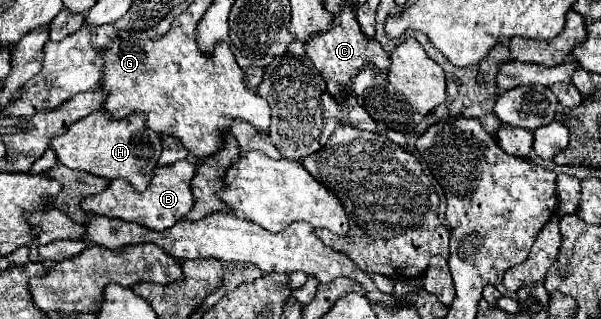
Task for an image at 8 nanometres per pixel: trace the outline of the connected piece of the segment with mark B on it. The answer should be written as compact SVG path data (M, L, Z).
M188 159L176 161L174 165L168 165L168 167L156 167L148 189L142 193L132 189L132 185L128 181L114 179L114 181L110 181L110 187L106 191L102 191L94 197L86 197L82 201L82 209L86 213L106 215L110 219L138 223L146 229L164 231L164 229L170 229L176 221L184 219L184 215L194 207L194 195L190 191L190 183L192 183L194 173L196 173L196 163L192 163Z

